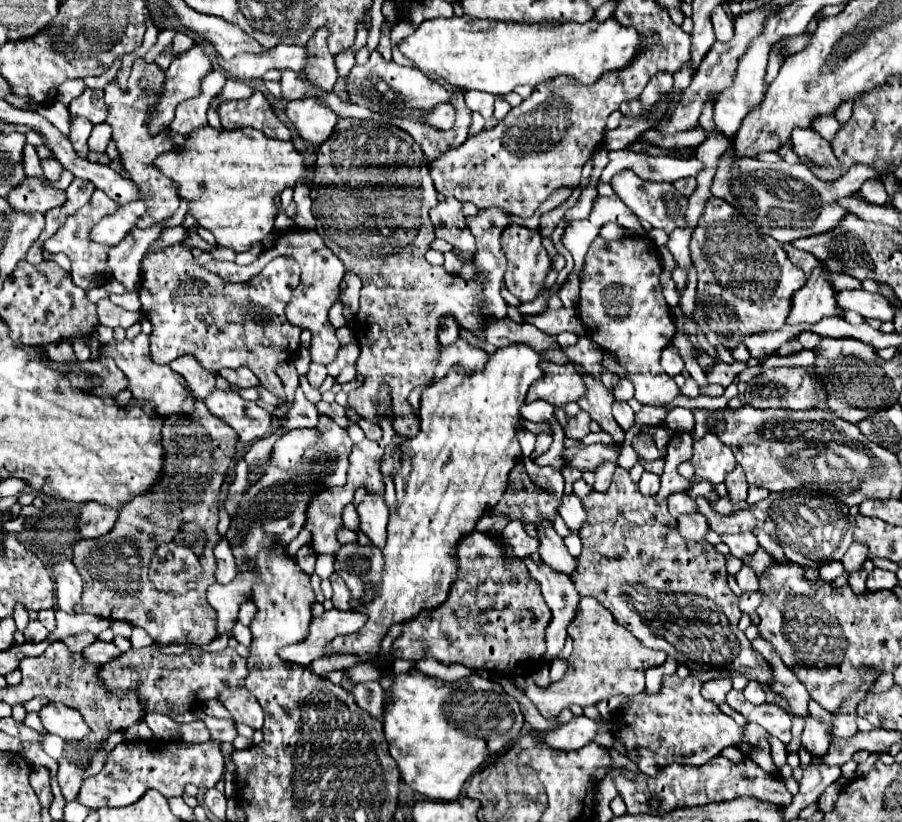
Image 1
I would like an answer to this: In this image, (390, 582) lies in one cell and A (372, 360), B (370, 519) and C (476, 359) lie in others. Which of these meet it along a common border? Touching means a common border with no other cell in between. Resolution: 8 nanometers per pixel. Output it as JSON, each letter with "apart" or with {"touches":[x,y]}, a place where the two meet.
{"A":{"touches":[523,343]},"B":{"touches":[386,533]},"C":{"touches":[463,372]}}

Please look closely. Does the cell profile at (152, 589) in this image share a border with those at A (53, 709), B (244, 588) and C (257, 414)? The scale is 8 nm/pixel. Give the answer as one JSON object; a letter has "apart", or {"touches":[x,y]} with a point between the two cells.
{"A":"apart","B":{"touches":[211,607]},"C":{"touches":[233,430]}}

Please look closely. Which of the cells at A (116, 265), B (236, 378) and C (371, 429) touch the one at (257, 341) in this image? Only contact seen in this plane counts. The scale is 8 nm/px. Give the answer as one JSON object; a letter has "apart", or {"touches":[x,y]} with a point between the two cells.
{"A":{"touches":[140,273]},"B":{"touches":[239,367]},"C":"apart"}

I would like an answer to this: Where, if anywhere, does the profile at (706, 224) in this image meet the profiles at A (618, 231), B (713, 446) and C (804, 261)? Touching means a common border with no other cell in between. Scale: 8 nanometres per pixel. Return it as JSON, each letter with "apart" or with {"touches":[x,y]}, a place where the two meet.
{"A":"apart","B":"apart","C":{"touches":[793,261]}}

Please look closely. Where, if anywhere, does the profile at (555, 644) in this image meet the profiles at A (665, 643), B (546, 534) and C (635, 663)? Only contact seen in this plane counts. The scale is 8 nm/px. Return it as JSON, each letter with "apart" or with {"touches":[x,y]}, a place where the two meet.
{"A":{"touches":[575,587]},"B":{"touches":[555,571]},"C":{"touches":[573,616]}}

